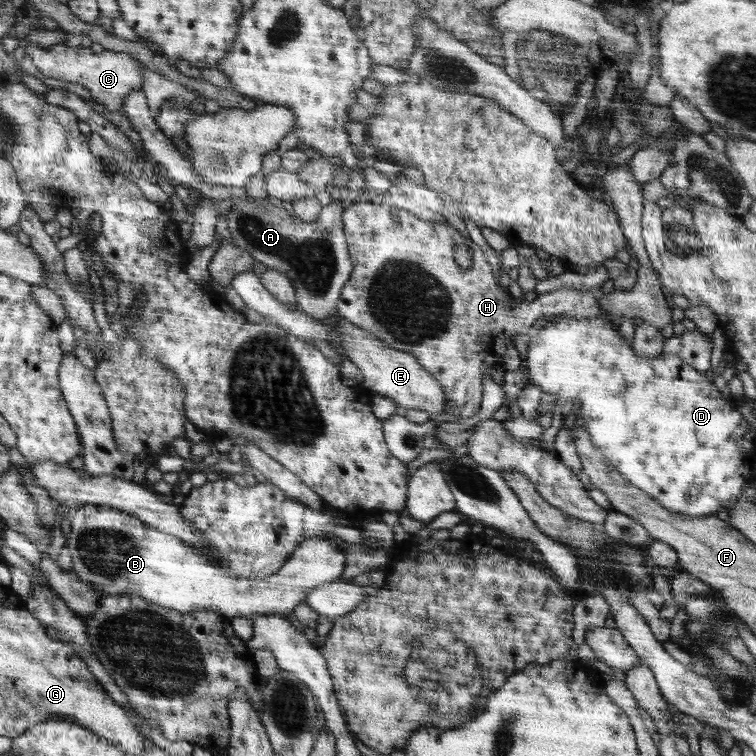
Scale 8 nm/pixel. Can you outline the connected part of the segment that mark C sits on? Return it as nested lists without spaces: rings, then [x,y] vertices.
[[[30,43],[26,47],[26,55],[44,75],[85,86],[93,95],[92,101],[104,105],[110,112],[119,111],[130,92],[142,92],[142,64],[126,52],[104,49],[95,54],[90,47],[72,48],[60,43],[45,48],[41,44]]]

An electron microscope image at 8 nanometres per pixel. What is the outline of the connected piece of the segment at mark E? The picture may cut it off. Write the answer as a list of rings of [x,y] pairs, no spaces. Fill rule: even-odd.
[[[341,318],[337,330],[340,331],[342,340],[345,340],[340,349],[341,353],[358,366],[363,374],[364,391],[370,395],[391,398],[400,408],[424,410],[430,420],[440,413],[445,413],[449,399],[444,387],[417,361],[415,355],[390,347],[370,331],[365,331],[348,319]]]

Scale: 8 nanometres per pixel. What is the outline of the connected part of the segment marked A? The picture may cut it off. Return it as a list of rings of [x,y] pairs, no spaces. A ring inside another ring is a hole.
[[[335,198],[312,222],[301,221],[294,213],[272,204],[236,203],[224,217],[237,246],[249,251],[258,262],[285,274],[292,282],[300,310],[314,318],[336,315],[341,288],[353,270],[343,231],[342,212],[347,203]]]

